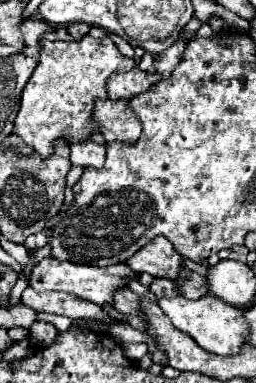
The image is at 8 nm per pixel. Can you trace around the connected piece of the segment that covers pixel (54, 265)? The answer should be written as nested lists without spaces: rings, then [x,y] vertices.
[[[46,257],[38,265],[34,265],[30,273],[30,287],[34,287],[36,291],[64,291],[84,301],[106,305],[106,303],[114,303],[112,291],[126,285],[122,281],[122,277],[126,275],[136,275],[136,273],[132,273],[124,263],[118,263],[114,267],[90,267],[90,265],[74,265],[72,261],[58,261],[54,257]]]

